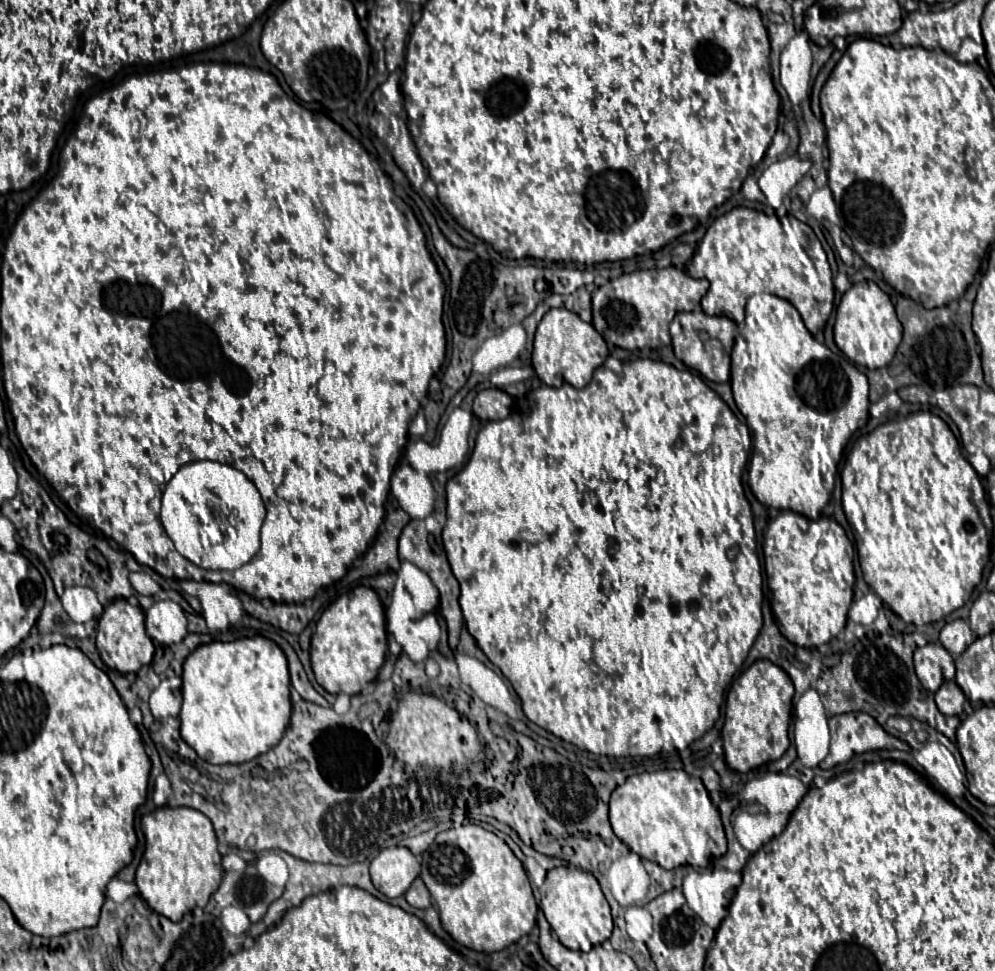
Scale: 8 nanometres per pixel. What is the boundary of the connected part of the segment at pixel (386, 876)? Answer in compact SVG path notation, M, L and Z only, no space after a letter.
M388 847L370 863L374 887L388 899L402 897L420 875L420 863L406 847Z

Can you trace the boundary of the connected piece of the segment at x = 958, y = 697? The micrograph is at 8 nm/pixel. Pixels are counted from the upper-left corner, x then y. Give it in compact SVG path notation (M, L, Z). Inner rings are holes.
M946 681L936 691L936 705L944 715L962 715L964 701L966 701L966 695L956 681Z

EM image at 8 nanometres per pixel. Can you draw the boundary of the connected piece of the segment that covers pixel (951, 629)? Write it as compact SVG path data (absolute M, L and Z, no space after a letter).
M956 619L956 621L948 623L940 631L940 643L942 643L942 647L946 647L946 651L950 651L952 657L958 657L962 651L966 651L966 647L974 639L976 639L976 635L972 633L970 625L962 619Z

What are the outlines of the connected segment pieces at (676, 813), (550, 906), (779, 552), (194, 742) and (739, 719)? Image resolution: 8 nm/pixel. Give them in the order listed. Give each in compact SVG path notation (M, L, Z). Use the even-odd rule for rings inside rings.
M665 769L628 777L626 783L616 787L610 797L610 825L614 829L614 835L620 841L624 841L630 847L630 851L638 853L642 859L658 863L668 871L682 865L704 869L713 859L726 855L726 849L728 849L722 819L710 799L709 792L700 779L693 778L684 770ZM654 795L660 795L660 799L656 801Z
M556 867L547 872L539 890L542 895L539 907L544 911L550 927L554 929L564 947L587 953L593 945L600 945L606 939L610 939L612 933L610 905L592 873L580 871L576 867Z
M782 510L770 521L764 539L764 563L768 587L772 591L772 613L776 617L780 633L798 647L820 647L830 643L848 621L848 611L853 601L855 581L853 561L856 554L853 542L846 537L844 529L832 517L820 517L818 521L806 519L791 510Z
M266 637L200 645L184 661L182 739L212 765L238 765L274 749L290 727L290 675L286 655Z
M760 659L752 663L746 671L738 675L726 695L724 709L724 727L722 743L726 763L740 773L748 773L754 767L760 767L768 761L780 759L790 741L788 741L788 723L792 711L794 685L790 677L774 663Z

